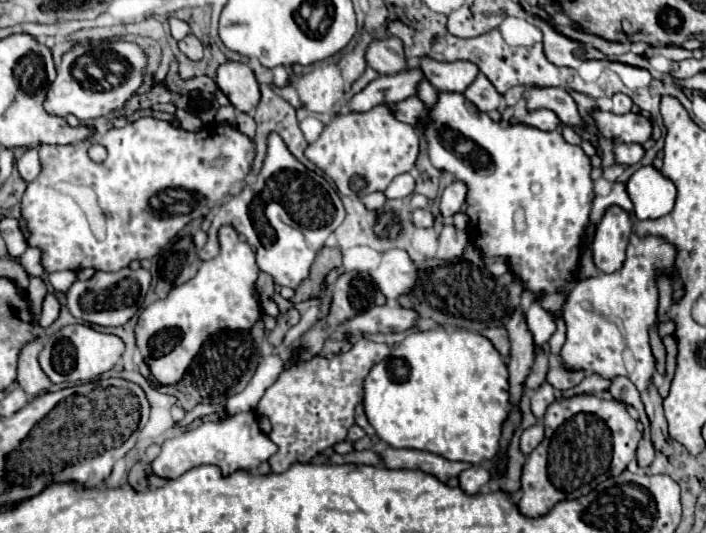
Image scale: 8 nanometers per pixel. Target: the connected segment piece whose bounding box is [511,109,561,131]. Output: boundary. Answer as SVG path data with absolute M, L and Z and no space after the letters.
M537 109L533 113L527 113L521 119L511 119L511 121L525 121L525 125L533 125L533 127L545 129L545 131L555 131L561 123L559 117L551 109Z

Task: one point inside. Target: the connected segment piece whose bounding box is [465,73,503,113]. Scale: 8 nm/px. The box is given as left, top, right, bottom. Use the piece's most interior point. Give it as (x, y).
(482, 93)

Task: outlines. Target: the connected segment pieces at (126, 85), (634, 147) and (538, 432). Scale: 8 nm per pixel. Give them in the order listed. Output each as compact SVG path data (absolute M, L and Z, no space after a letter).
M111 41L109 49L111 49L113 53L123 55L123 57L129 61L131 73L125 75L125 79L123 79L119 85L115 85L115 87L109 89L109 83L105 81L103 69L97 67L97 65L93 63L93 59L87 57L87 55L85 55L83 61L77 59L79 55L73 57L73 53L77 53L75 47L73 47L71 51L67 51L67 53L63 55L61 65L57 67L57 79L55 79L55 81L51 83L51 87L49 87L47 101L45 101L45 109L47 109L49 113L61 115L61 117L65 117L67 113L73 113L73 115L79 117L81 121L85 121L85 119L95 119L95 117L107 115L107 113L111 113L111 111L115 111L115 109L121 109L121 107L137 93L137 89L139 89L141 83L143 83L143 75L145 75L145 67L147 67L147 55L145 55L145 51L143 51L137 43L131 43L131 41Z
M619 143L615 147L615 161L623 165L635 165L645 155L645 149L637 143Z
M537 423L537 425L523 431L523 435L521 435L521 451L525 455L529 455L541 441L543 441L543 423Z

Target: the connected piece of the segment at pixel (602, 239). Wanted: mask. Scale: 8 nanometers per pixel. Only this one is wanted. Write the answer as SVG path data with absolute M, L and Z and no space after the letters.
M609 207L593 239L593 261L599 271L613 273L621 269L631 231L633 231L631 215L621 207Z

